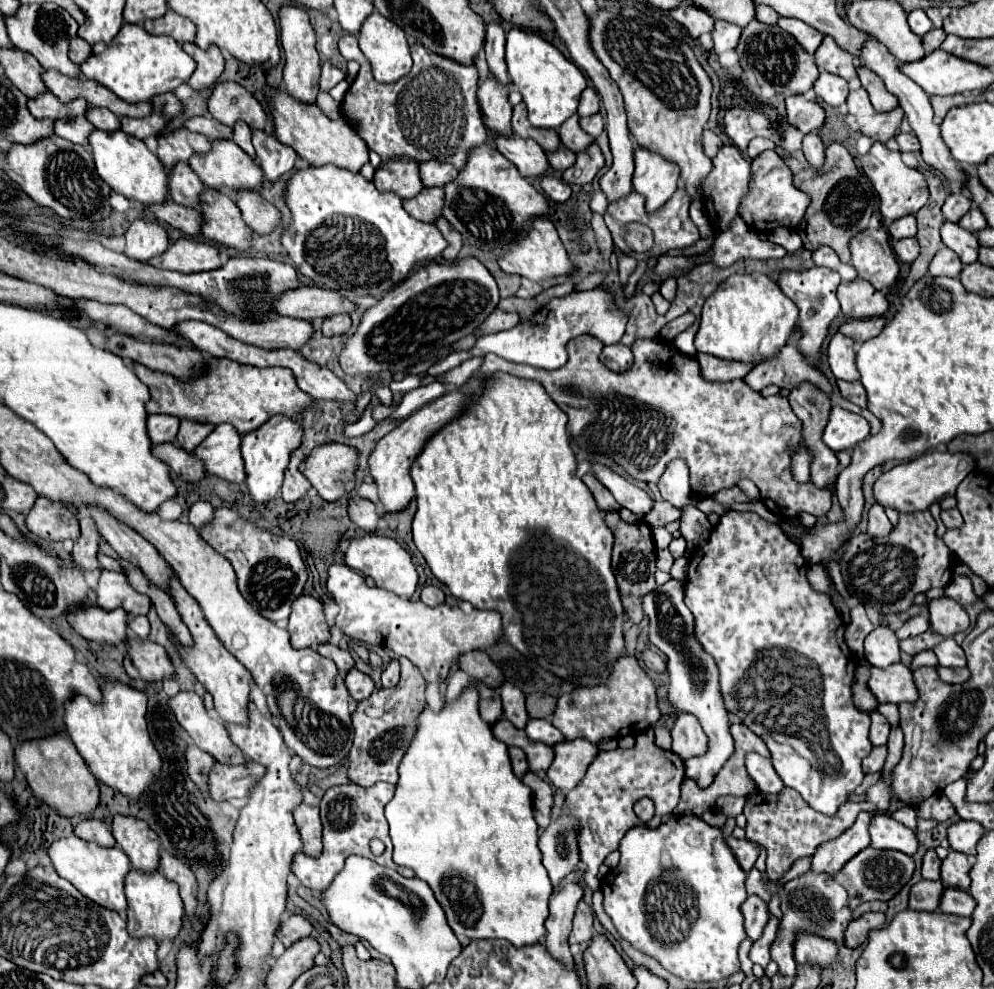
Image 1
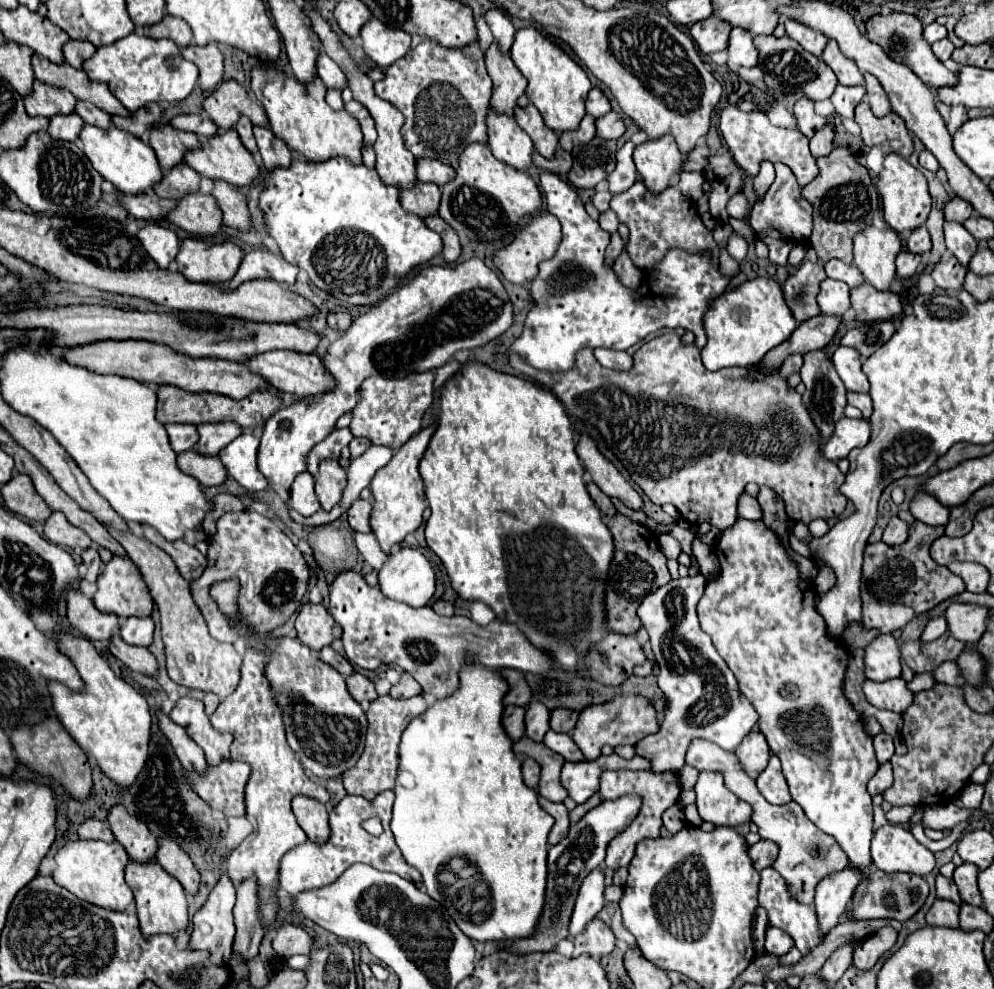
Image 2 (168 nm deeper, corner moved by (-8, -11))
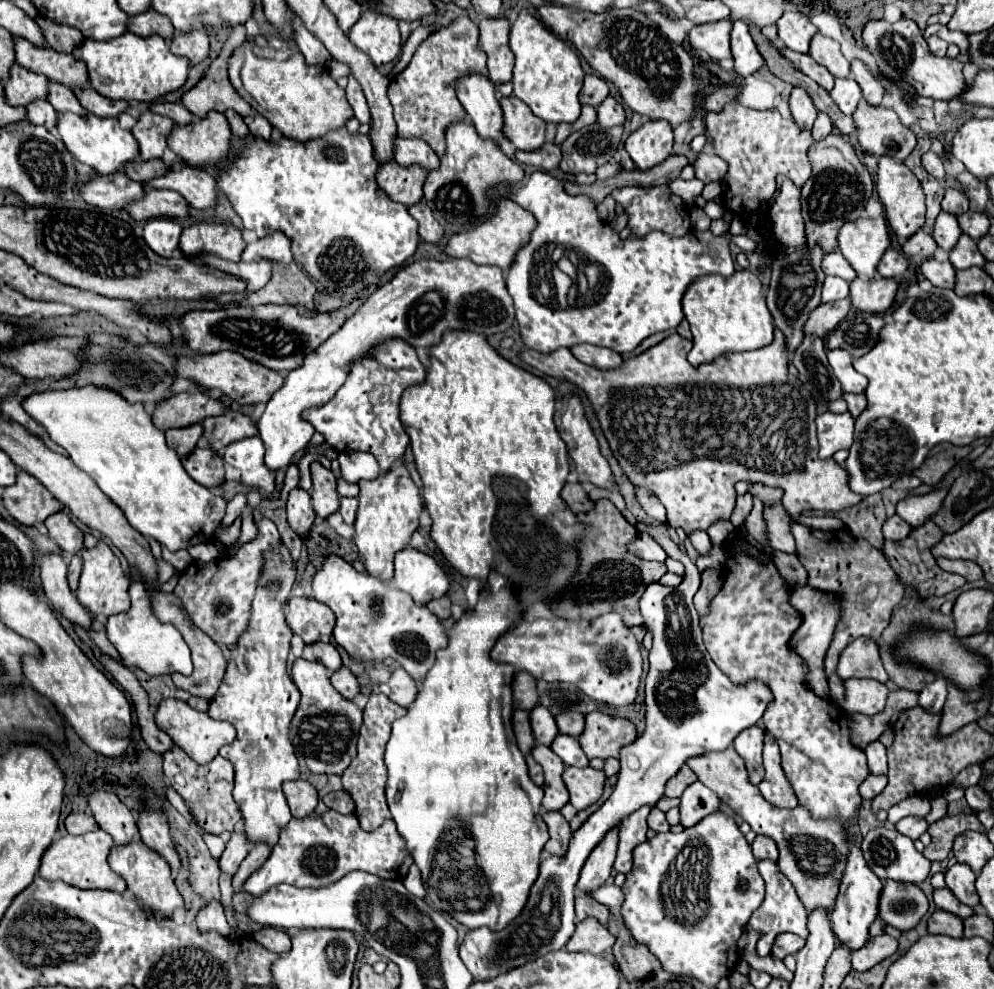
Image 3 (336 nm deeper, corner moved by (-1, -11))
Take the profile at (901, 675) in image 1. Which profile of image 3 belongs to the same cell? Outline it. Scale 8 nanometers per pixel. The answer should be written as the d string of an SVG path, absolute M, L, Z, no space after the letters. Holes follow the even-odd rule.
M850 678L844 682L844 686L846 686L846 702L842 708L848 714L852 714L852 712L866 714L866 716L878 714L884 710L886 698L890 694L886 684L874 682L874 680Z

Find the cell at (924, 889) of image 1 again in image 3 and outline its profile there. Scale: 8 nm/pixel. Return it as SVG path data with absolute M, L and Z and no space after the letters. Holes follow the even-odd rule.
M934 910L934 914L928 918L928 932L962 938L962 918L954 916L946 910Z

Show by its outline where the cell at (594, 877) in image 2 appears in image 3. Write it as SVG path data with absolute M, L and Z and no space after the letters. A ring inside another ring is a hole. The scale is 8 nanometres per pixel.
M610 830L602 844L598 844L598 848L588 856L582 872L580 872L580 880L578 880L578 892L584 896L590 896L592 890L600 888L612 870L612 862L616 858L616 846L618 846L618 830Z

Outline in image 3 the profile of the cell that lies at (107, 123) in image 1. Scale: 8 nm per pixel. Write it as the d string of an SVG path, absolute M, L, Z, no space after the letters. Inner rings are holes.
M50 82L48 102L54 106L56 112L72 112L72 114L86 114L86 110L76 100L74 92L66 86L58 86L58 82Z

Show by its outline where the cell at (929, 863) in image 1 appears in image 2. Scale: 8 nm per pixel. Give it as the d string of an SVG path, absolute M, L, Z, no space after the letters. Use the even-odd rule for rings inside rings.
M941 874L937 876L937 898L943 898L943 900L951 900L955 904L961 904L961 896L957 892L957 886L953 880L949 878L943 878Z

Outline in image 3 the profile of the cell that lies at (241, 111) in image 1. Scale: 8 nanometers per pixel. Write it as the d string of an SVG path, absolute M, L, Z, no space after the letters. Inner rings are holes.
M234 26L232 32L230 32L230 38L226 40L226 44L224 44L224 48L222 48L222 52L220 52L220 56L218 56L218 58L212 62L212 66L206 70L204 78L202 78L190 92L186 92L186 94L182 96L184 106L186 106L194 116L206 118L206 114L208 114L210 110L226 112L228 108L234 108L240 116L248 116L248 114L252 112L250 104L248 104L246 100L242 100L242 98L236 94L234 86L232 86L230 80L228 80L228 60L230 60L232 52L234 52L244 40L246 40L246 28L244 28L244 26Z

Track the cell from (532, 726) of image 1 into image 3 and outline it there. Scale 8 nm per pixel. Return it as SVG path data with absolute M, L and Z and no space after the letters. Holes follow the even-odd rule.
M558 734L558 738L554 738L554 744L550 744L550 750L554 750L566 766L576 766L576 768L586 768L588 766L586 754L582 752L578 740L572 738L572 736Z

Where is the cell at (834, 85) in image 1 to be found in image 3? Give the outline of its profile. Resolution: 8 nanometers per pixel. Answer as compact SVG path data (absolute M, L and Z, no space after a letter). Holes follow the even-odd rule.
M838 78L834 88L830 90L830 96L832 100L838 104L838 108L844 112L844 114L852 114L862 98L860 94L860 86L854 78Z

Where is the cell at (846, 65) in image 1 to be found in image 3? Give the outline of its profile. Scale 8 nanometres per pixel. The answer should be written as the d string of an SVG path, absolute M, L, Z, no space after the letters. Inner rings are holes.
M816 34L810 44L810 56L818 64L828 68L830 74L834 74L834 78L850 76L850 62L842 56L840 44L834 38L828 38L824 34Z

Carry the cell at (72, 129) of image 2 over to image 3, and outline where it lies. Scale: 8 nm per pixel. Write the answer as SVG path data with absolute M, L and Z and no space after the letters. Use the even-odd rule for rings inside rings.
M36 100L32 102L28 108L28 120L34 122L34 124L42 124L46 130L54 130L56 128L56 110L50 106L50 102L44 102L44 100Z

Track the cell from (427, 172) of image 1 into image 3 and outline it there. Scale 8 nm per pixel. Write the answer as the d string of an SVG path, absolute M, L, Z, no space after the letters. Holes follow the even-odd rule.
M396 138L394 146L396 146L394 160L400 166L418 164L418 166L422 166L428 172L438 168L440 158L434 154L434 150L426 142L418 140L418 138Z

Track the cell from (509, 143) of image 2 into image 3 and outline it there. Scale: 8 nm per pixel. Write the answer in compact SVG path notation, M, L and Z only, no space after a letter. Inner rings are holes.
M470 74L456 84L456 94L474 122L480 138L500 144L506 140L502 134L502 108L494 96L496 88L486 74Z

